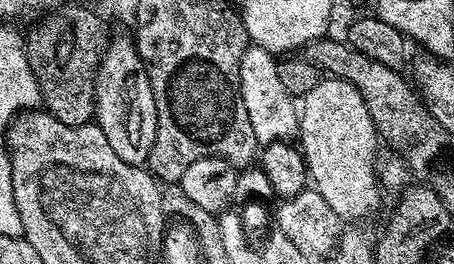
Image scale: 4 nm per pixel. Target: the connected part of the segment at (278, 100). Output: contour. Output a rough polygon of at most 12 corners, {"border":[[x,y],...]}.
{"border":[[249,45],[238,87],[259,145],[299,133],[273,53]]}

